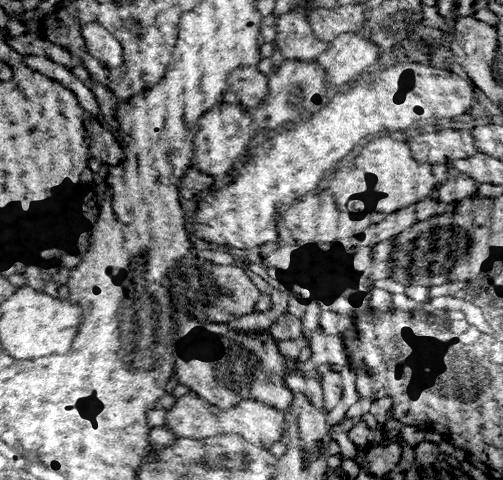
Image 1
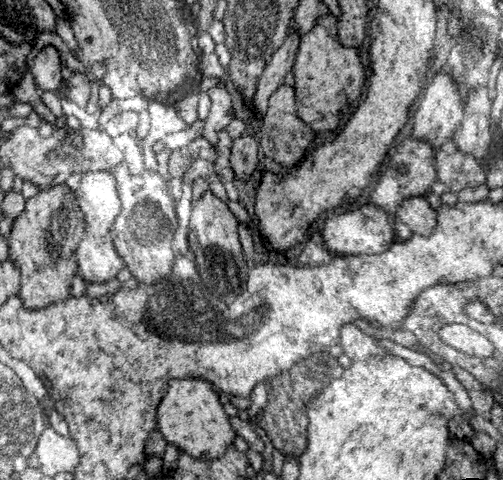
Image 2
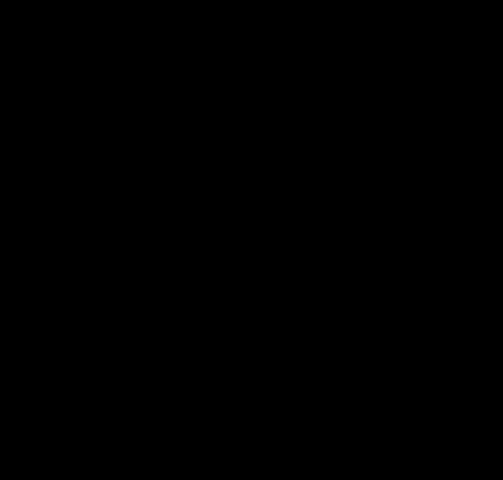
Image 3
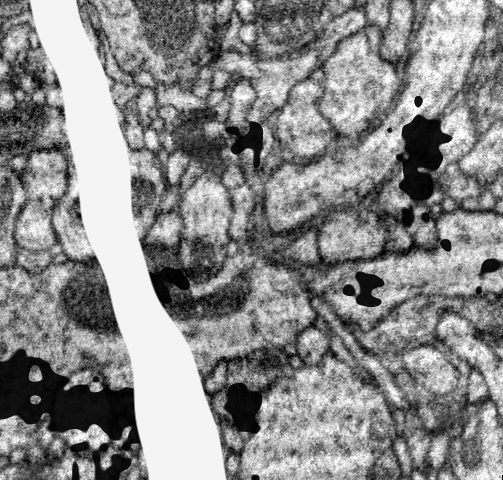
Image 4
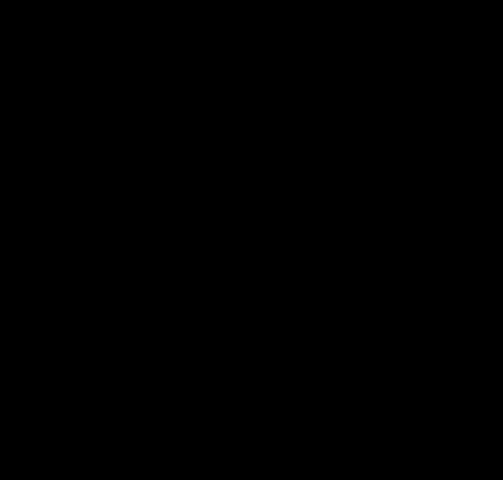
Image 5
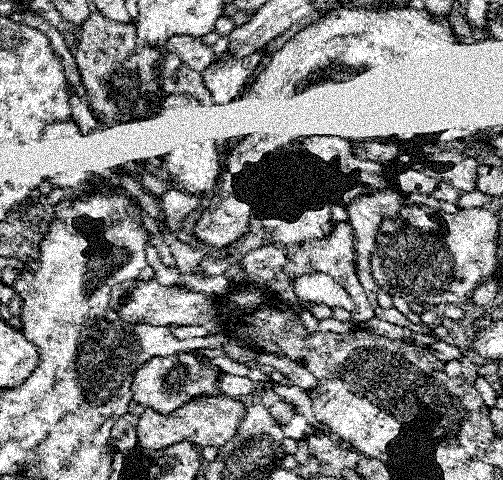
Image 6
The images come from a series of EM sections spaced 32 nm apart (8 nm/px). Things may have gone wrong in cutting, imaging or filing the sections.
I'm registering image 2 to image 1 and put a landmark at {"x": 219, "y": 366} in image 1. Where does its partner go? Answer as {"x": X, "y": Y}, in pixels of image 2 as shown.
{"x": 149, "y": 238}

